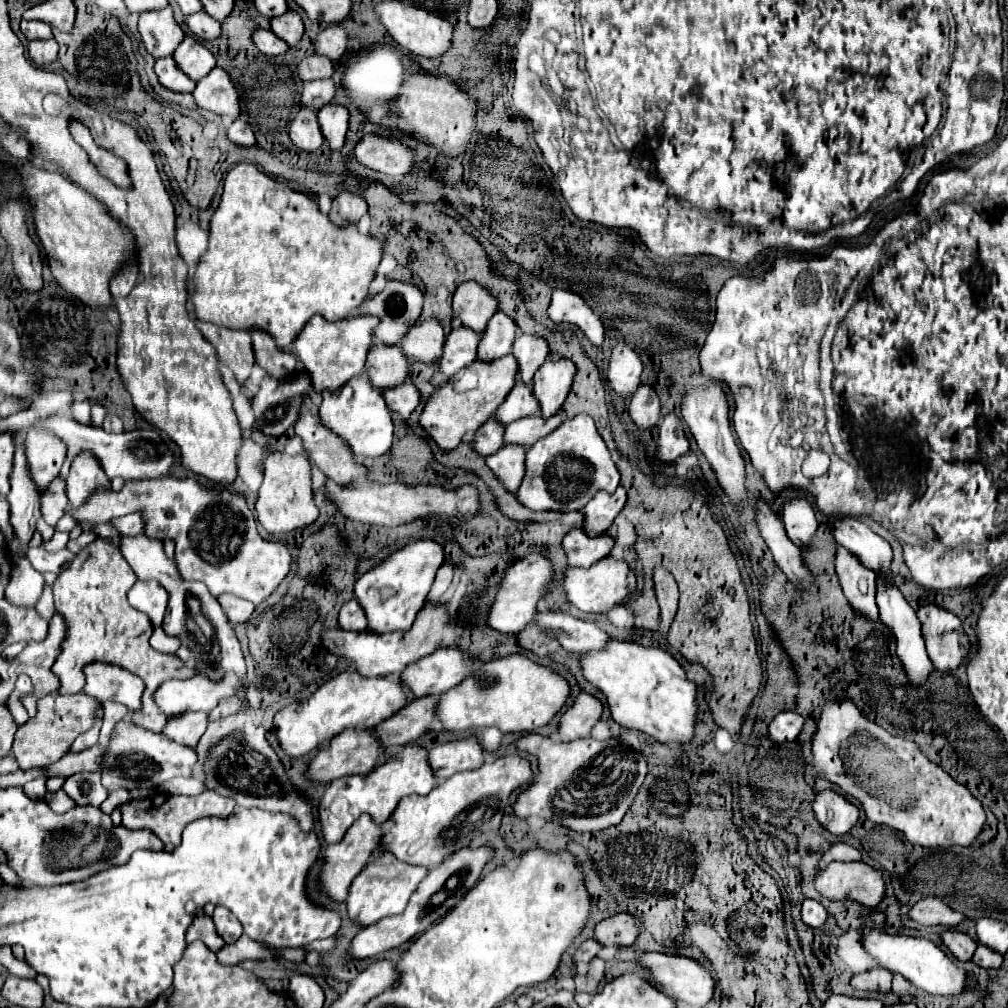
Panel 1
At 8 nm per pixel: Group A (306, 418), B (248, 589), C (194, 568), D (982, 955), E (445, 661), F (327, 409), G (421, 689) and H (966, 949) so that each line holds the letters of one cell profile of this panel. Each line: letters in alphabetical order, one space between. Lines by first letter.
A
B C
D
E G
F
H

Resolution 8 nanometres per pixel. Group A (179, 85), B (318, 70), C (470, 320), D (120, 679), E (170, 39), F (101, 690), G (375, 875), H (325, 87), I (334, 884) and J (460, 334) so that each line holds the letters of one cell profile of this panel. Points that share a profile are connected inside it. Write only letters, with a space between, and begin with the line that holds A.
A
B
C
D F
E
G
H
I
J

